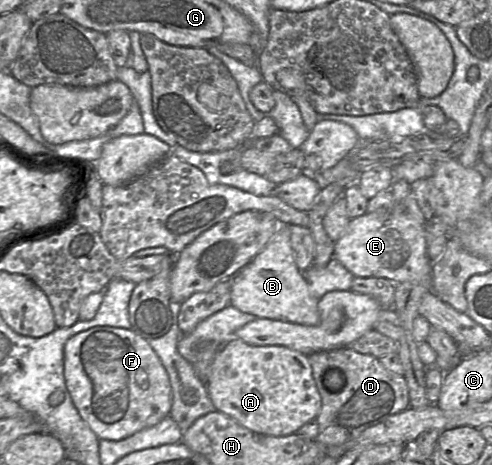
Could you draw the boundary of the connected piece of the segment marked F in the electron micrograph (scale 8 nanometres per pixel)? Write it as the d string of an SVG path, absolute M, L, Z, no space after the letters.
M97 326L70 337L64 345L63 373L75 408L99 440L127 438L170 414L168 374L148 341L131 329Z

